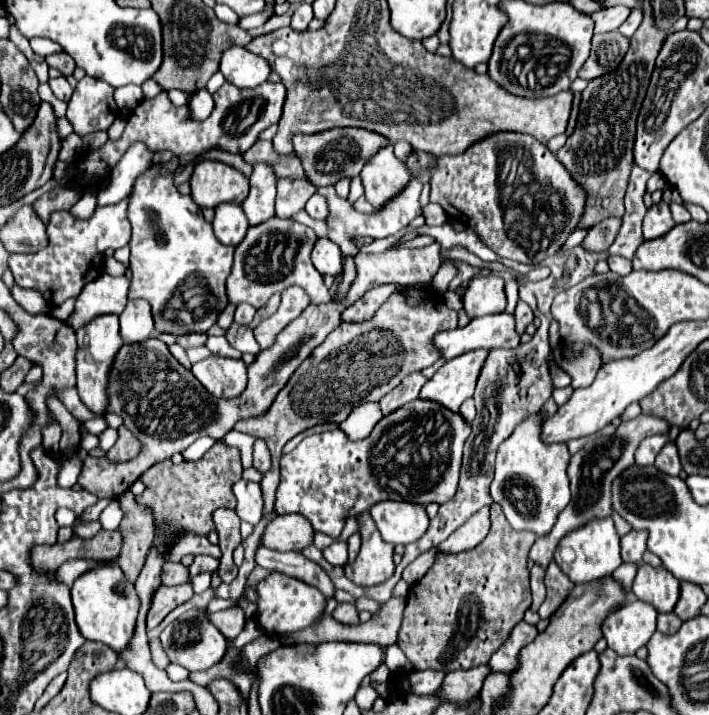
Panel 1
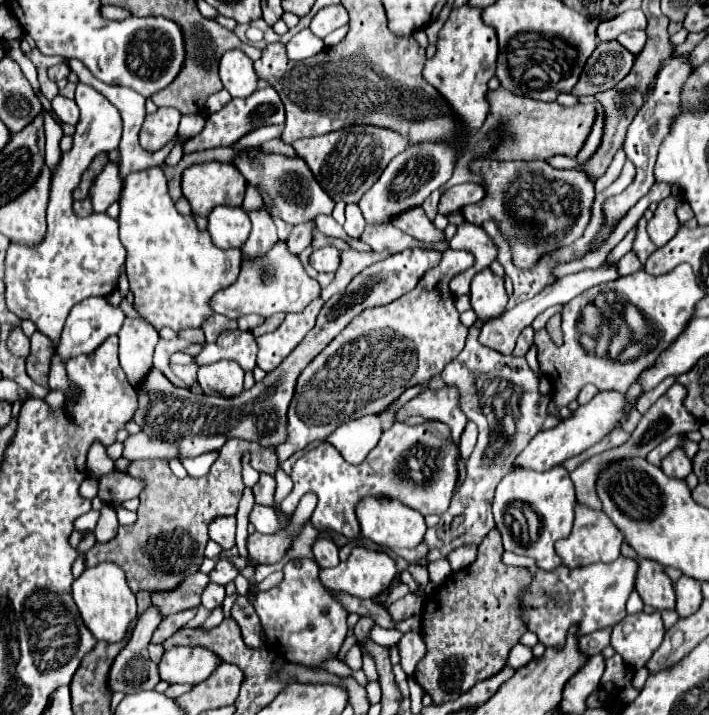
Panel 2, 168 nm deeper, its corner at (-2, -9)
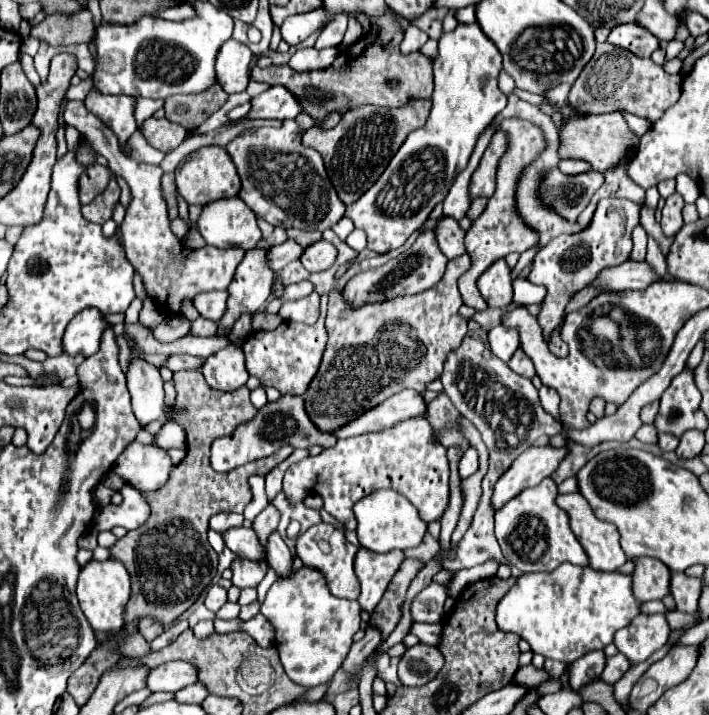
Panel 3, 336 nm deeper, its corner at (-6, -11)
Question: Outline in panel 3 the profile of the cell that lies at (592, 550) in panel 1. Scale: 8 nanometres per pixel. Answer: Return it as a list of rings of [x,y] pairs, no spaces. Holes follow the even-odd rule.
[[[580,493],[558,495],[556,503],[570,515],[570,527],[572,527],[576,539],[580,541],[580,545],[584,547],[590,567],[594,567],[596,571],[616,571],[626,563],[626,555],[624,555],[622,547],[620,547],[620,535],[618,535],[616,527],[614,527],[614,523],[596,519],[592,509],[588,507],[588,501]]]

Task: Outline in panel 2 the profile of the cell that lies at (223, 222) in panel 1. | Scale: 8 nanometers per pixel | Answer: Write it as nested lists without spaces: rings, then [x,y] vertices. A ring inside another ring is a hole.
[[[242,207],[212,209],[208,215],[208,233],[220,249],[242,247],[250,233],[250,217]]]

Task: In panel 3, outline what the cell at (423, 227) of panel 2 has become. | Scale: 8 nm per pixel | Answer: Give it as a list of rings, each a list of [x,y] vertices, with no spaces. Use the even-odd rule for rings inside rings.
[[[442,217],[436,227],[436,241],[440,245],[440,251],[448,257],[448,259],[454,259],[462,253],[466,253],[464,249],[464,231],[460,229],[458,221],[450,219],[450,217]]]

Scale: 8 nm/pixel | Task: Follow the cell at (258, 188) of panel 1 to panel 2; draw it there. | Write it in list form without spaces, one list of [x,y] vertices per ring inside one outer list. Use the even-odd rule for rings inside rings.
[[[266,209],[250,213],[250,221],[252,221],[252,233],[248,241],[242,245],[242,257],[244,259],[264,257],[264,253],[268,253],[268,249],[272,249],[272,245],[276,245],[278,241],[276,227]]]

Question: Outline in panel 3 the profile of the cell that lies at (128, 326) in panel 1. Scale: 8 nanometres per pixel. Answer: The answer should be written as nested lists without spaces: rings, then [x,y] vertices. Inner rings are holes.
[[[114,325],[116,335],[124,337],[128,347],[138,355],[130,361],[128,365],[128,391],[132,395],[132,409],[136,413],[136,419],[140,421],[140,425],[146,425],[154,419],[162,419],[164,417],[164,381],[162,375],[158,371],[158,367],[150,365],[148,361],[144,361],[142,349],[134,343],[134,339],[126,333],[124,325]]]

